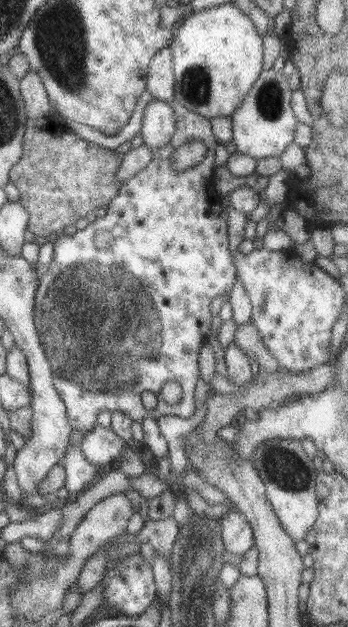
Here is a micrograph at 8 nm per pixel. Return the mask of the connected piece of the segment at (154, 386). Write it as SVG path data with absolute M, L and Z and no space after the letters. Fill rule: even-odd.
M175 99L170 102L174 113L176 114L176 131L168 145L160 147L158 150L153 150L152 160L147 167L134 174L130 179L122 182L121 189L116 198L106 207L106 216L98 218L96 221L90 223L83 230L78 230L76 234L60 236L60 239L55 243L55 258L52 265L47 267L46 272L41 276L40 287L37 293L37 304L35 307L38 331L42 336L42 343L45 344L46 354L48 354L51 363L53 364L54 379L58 390L62 393L62 398L65 400L66 407L68 407L68 419L72 423L75 431L94 431L98 427L98 415L103 411L118 411L128 415L128 418L134 421L142 422L147 418L158 418L162 416L173 416L181 419L192 418L196 410L196 384L200 379L200 371L198 364L198 357L200 349L206 343L206 337L210 333L212 315L210 313L210 303L216 297L228 295L233 290L233 285L236 283L237 275L235 263L233 262L232 251L229 248L229 233L228 233L228 218L226 209L222 207L222 196L217 193L213 187L213 172L214 167L214 151L218 147L218 142L214 137L211 122L186 109L180 105ZM199 141L207 147L206 157L203 164L190 168L182 172L174 172L172 164L170 164L170 156L174 150L180 145L188 142ZM168 381L173 381L180 385L182 389L182 399L174 405L169 405L161 397L162 386ZM149 391L153 393L158 399L158 405L151 411L148 411L142 404L142 392Z

